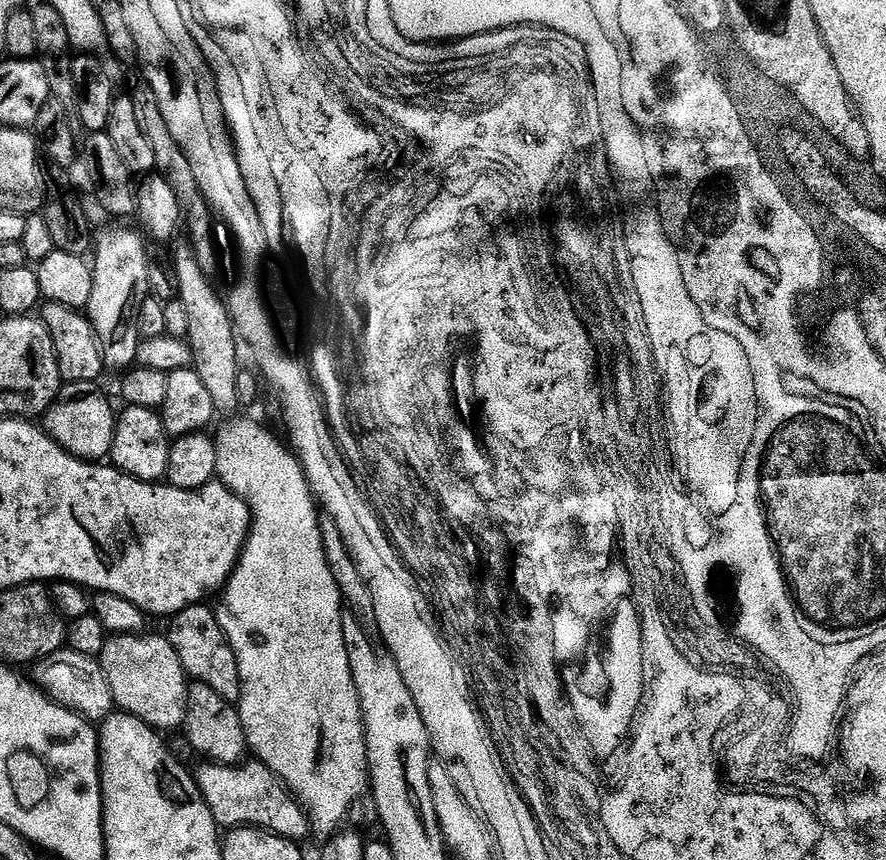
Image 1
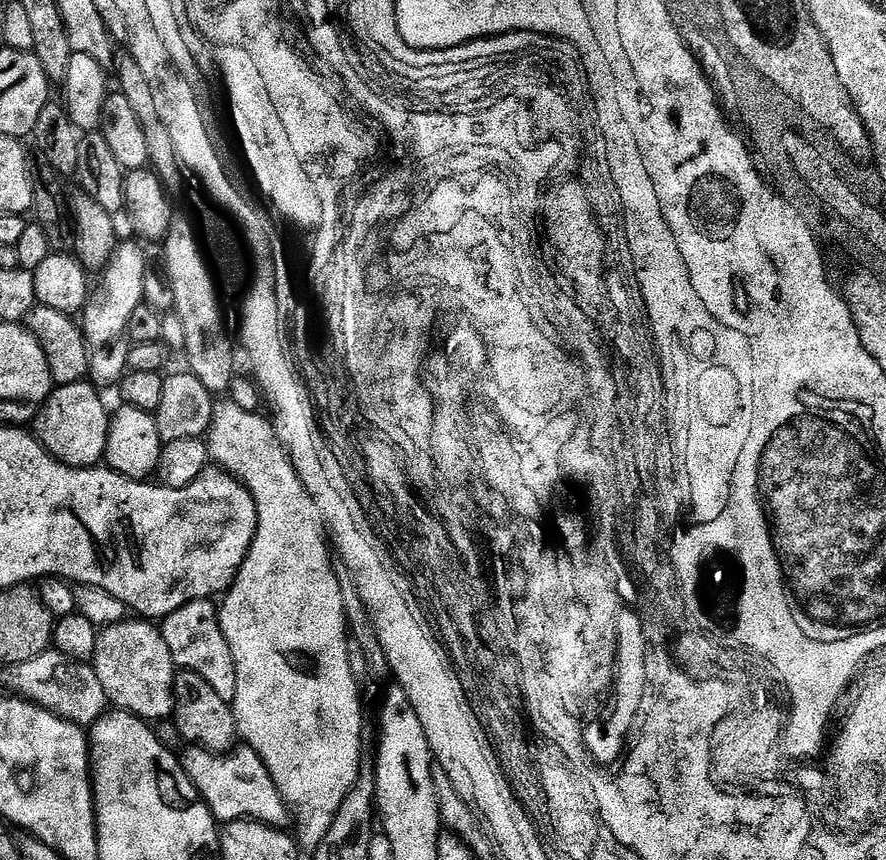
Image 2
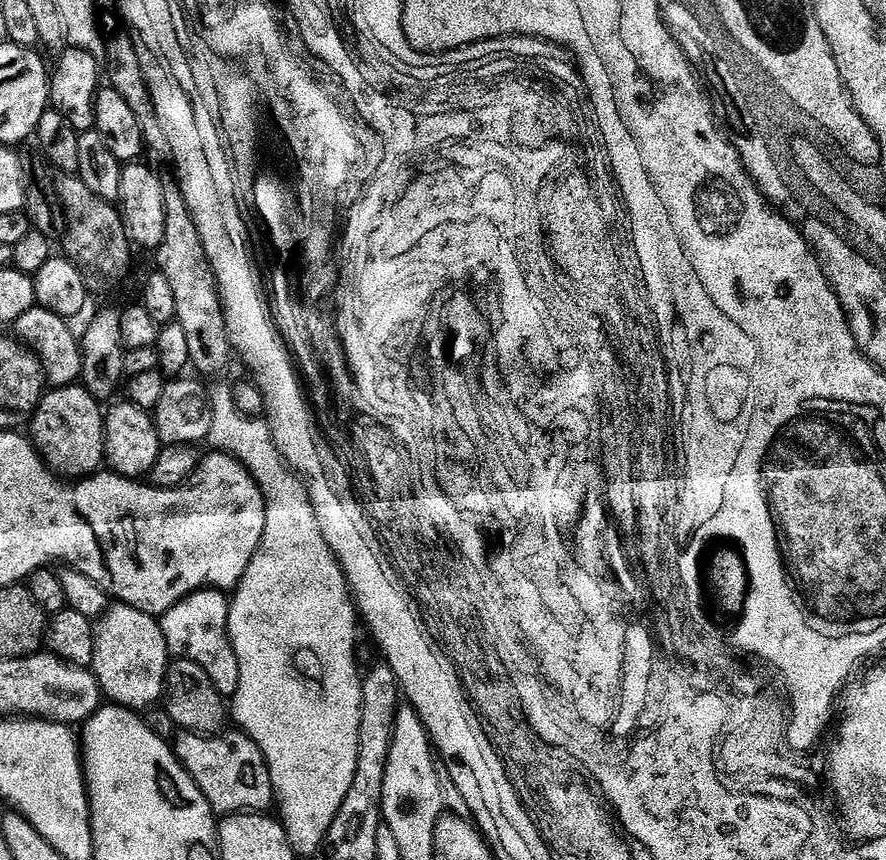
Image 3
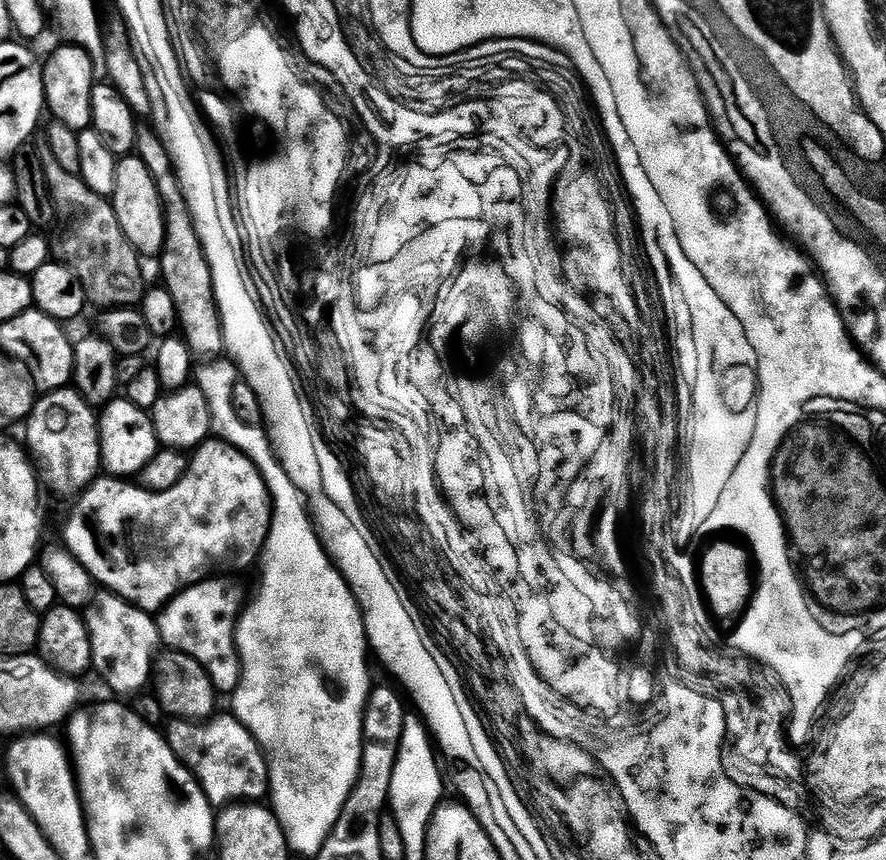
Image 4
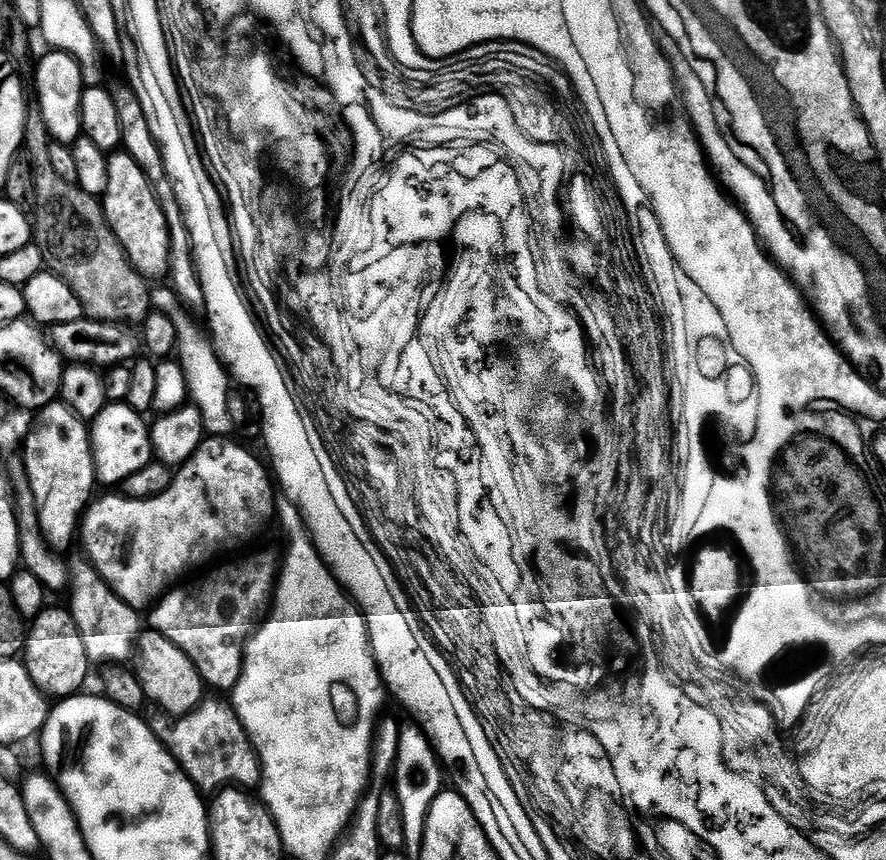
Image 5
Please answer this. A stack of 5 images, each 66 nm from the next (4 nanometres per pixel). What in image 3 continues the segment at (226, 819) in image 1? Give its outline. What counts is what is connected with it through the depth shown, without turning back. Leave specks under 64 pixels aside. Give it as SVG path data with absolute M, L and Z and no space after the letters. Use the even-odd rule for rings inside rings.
M181 731L180 737L174 740L174 751L181 766L192 775L192 780L202 790L202 794L208 799L213 813L235 814L237 812L250 812L253 814L263 813L268 807L273 807L274 793L272 790L272 779L268 763L264 761L264 755L259 746L243 731L225 731L223 734L201 734L198 732Z

